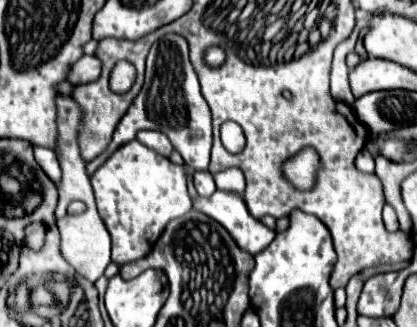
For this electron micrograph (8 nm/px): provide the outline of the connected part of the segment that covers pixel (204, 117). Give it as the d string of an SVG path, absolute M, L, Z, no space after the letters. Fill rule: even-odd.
M168 34L152 44L146 58L146 82L129 107L128 118L120 120L106 154L87 164L88 175L91 176L122 142L134 140L140 130L158 130L166 134L174 150L178 150L184 158L184 164L188 164L192 170L208 170L212 148L212 116L206 100L200 94L196 72L188 60L188 44L178 34Z

